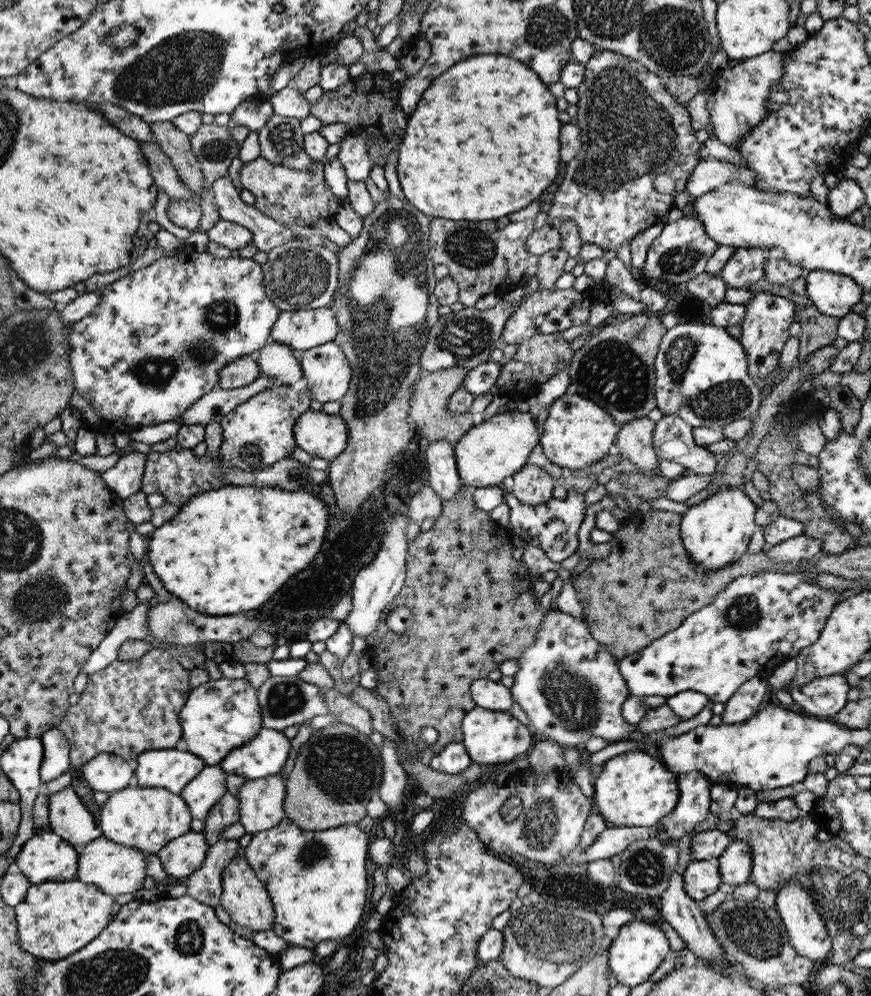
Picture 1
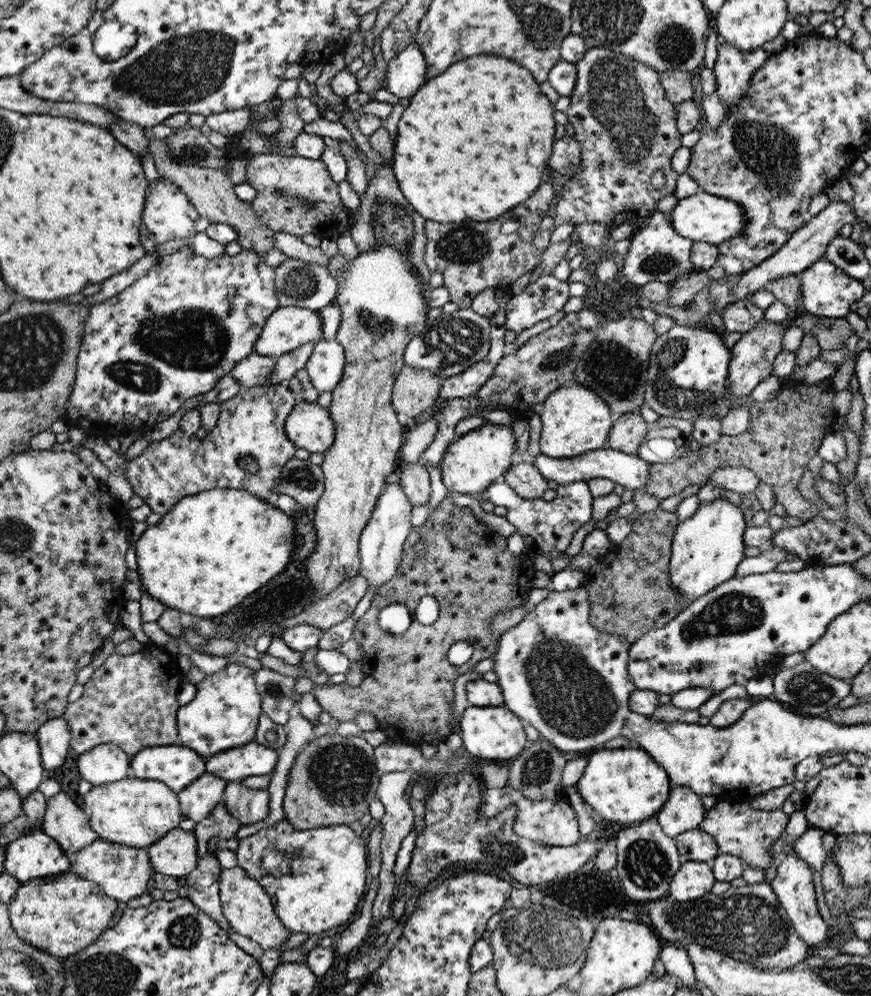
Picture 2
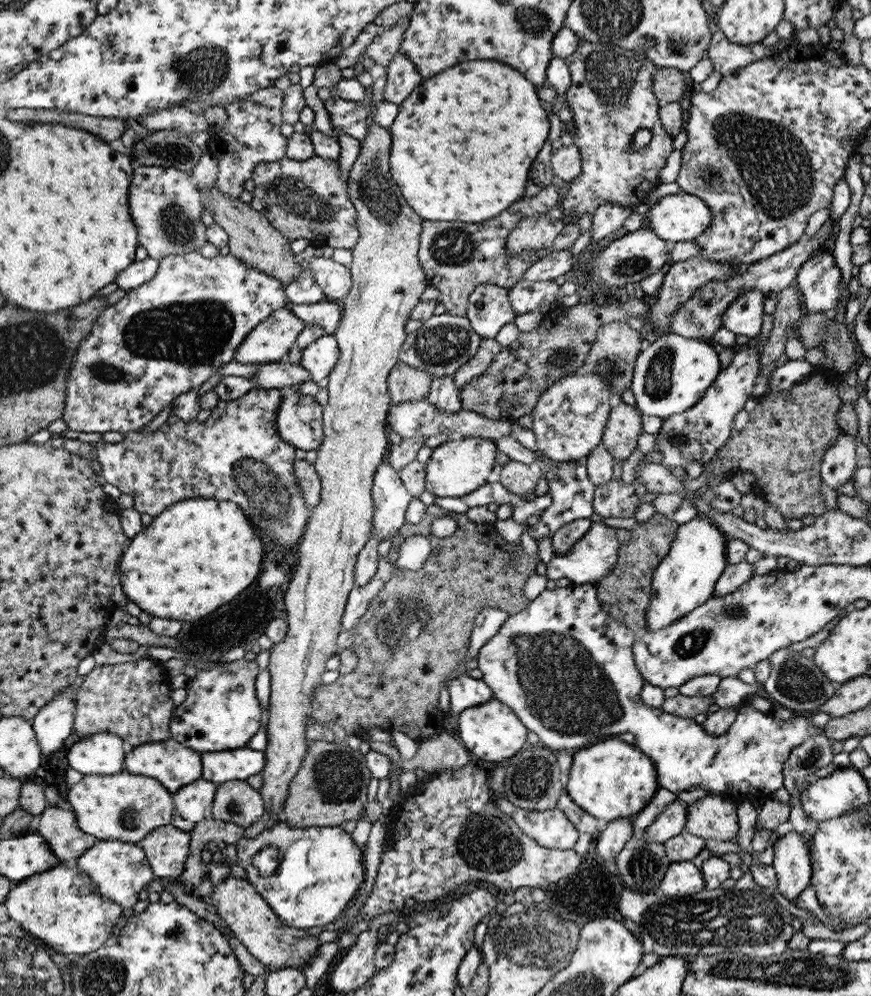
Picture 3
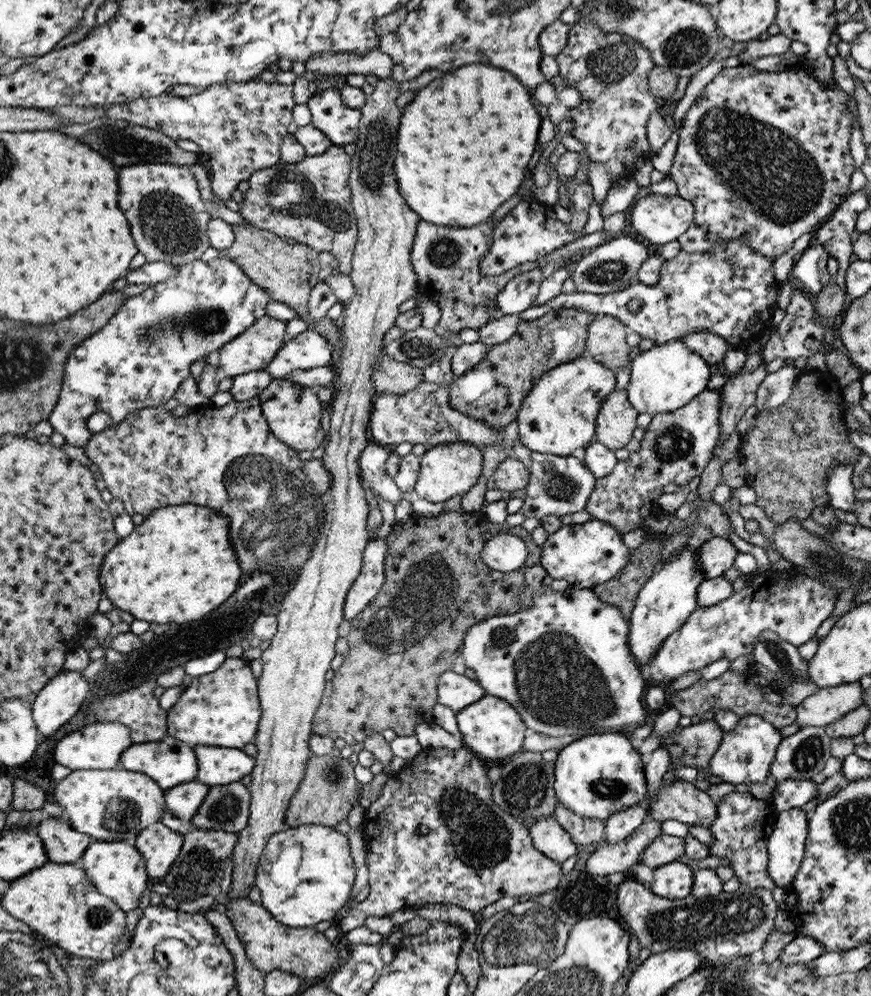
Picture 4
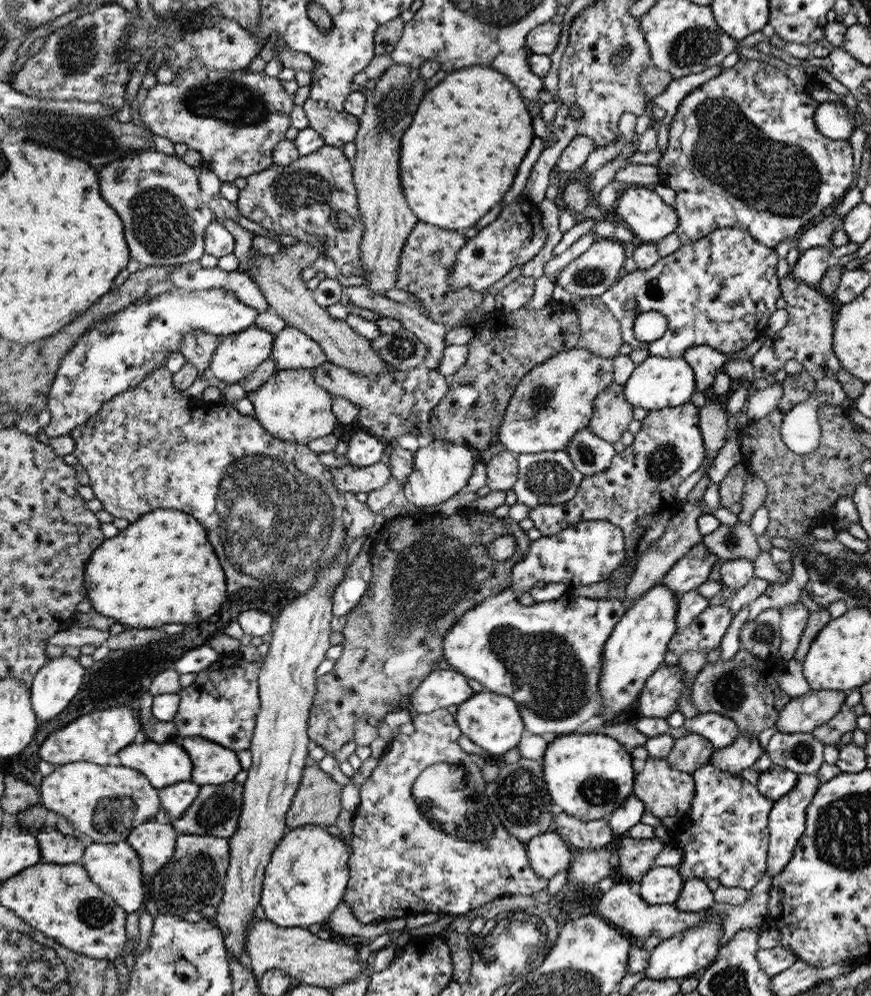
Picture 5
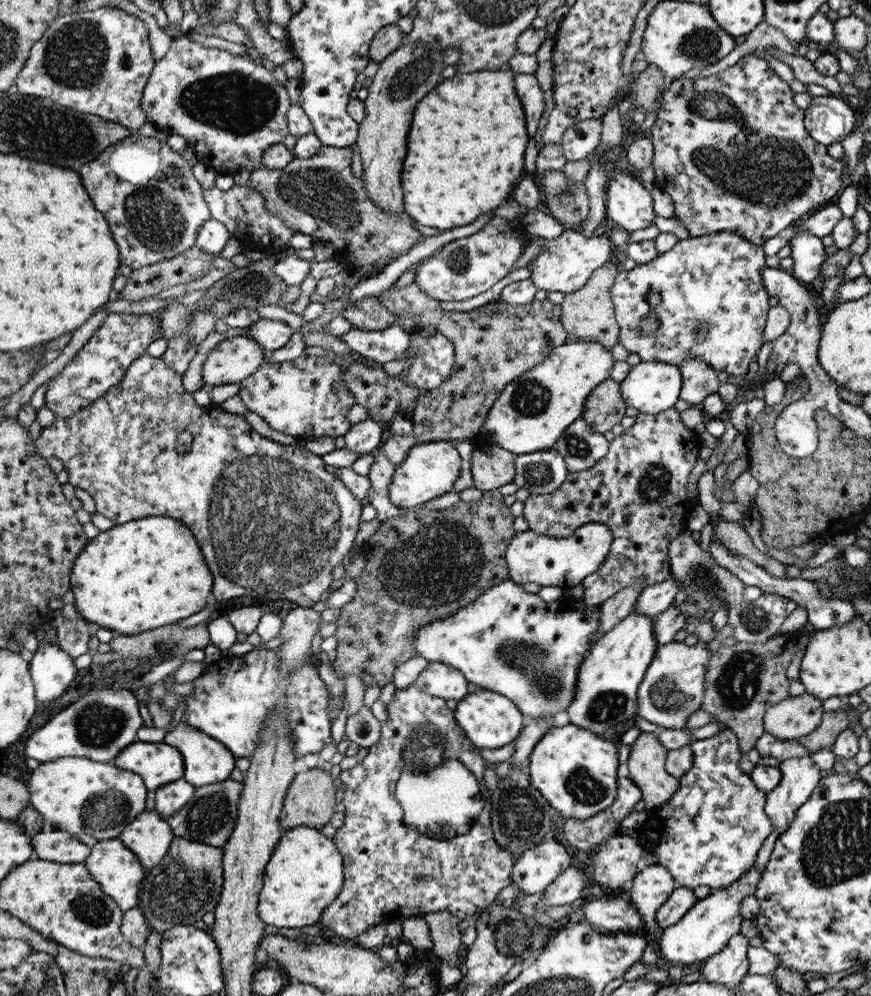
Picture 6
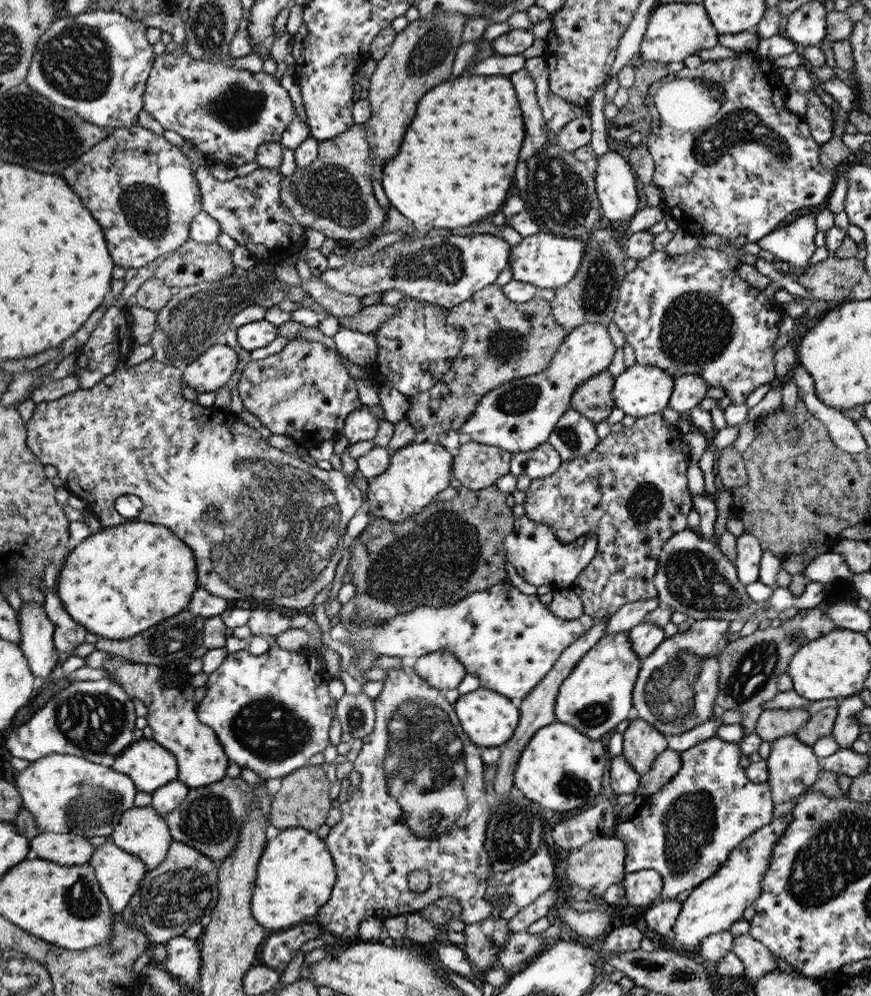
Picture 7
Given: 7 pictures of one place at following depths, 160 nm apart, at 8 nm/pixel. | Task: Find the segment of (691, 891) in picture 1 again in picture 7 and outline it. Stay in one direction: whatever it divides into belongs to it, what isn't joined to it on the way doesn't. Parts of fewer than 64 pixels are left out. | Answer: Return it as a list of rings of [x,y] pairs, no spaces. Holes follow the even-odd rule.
[[[655,870],[627,873],[623,884],[625,899],[632,906],[654,905],[662,897],[663,877]]]

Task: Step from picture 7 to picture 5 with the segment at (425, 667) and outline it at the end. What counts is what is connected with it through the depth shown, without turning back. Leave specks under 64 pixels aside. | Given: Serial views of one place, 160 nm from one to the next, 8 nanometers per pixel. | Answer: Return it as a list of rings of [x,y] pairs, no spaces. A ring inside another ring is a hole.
[[[453,668],[433,671],[412,694],[410,710],[420,714],[448,709],[466,703],[474,695],[468,680]]]

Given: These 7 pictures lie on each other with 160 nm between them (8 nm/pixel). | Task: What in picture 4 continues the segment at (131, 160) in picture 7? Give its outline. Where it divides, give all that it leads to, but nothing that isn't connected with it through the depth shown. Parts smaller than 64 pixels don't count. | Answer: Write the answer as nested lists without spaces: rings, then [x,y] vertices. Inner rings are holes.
[[[138,164],[119,169],[120,172],[120,204],[124,204],[124,212],[131,224],[131,232],[135,244],[146,262],[167,262],[180,265],[201,259],[204,251],[211,247],[207,233],[210,214],[204,210],[204,202],[198,192],[198,184],[194,176],[185,166],[176,164]]]

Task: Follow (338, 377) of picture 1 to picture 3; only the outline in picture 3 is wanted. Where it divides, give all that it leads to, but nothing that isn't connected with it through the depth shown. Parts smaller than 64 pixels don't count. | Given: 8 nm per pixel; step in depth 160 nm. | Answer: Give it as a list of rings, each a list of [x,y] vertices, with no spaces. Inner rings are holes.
[[[322,335],[302,349],[301,365],[309,370],[314,382],[324,380],[339,362],[341,349],[334,335]]]

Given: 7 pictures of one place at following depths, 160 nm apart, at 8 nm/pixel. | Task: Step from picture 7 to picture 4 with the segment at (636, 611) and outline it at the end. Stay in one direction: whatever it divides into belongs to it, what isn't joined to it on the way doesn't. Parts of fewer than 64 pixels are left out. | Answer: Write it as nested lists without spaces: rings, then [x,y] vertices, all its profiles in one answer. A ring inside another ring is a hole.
[[[712,536],[698,548],[699,564],[702,564],[703,576],[716,578],[726,570],[732,569],[734,559],[738,556],[738,549],[724,537]]]

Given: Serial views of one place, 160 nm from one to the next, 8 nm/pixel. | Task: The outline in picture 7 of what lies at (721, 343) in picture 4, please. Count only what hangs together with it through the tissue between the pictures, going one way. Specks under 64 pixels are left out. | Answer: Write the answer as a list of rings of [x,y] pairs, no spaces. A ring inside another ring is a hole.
[[[684,374],[674,378],[674,390],[668,401],[668,408],[672,408],[681,415],[688,414],[708,392],[705,380],[699,374]]]

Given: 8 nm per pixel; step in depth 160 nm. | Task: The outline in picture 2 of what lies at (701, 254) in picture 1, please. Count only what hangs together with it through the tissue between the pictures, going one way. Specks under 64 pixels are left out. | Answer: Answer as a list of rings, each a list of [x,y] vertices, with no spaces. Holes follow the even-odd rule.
[[[656,212],[651,223],[630,238],[632,239],[630,250],[623,258],[624,263],[620,265],[628,282],[639,287],[654,281],[671,284],[678,277],[696,271],[692,261],[692,248],[695,247],[695,242],[676,233],[672,218],[669,217],[662,212]]]

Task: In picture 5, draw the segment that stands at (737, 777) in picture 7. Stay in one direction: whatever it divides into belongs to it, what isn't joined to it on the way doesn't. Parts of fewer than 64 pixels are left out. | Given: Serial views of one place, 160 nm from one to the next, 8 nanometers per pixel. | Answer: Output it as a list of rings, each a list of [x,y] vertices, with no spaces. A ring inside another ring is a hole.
[[[717,713],[699,714],[691,720],[685,720],[685,727],[696,735],[709,740],[714,750],[730,746],[739,736],[739,726],[730,717]],[[711,760],[691,773],[696,794],[690,802],[689,811],[680,818],[682,825],[674,837],[674,847],[683,852],[683,862],[678,869],[684,882],[694,877],[704,878],[706,881],[714,878],[726,888],[750,890],[767,870],[769,814],[774,802],[762,796],[757,786],[743,778],[736,778],[735,773],[718,768]]]

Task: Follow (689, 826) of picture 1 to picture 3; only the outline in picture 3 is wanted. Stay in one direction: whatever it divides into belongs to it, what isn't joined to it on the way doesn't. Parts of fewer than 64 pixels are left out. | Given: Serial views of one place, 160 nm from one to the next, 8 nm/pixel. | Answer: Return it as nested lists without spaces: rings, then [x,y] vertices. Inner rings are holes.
[[[684,801],[670,803],[657,817],[649,824],[643,832],[643,837],[649,842],[658,844],[666,842],[669,838],[684,832],[687,821],[687,804]]]

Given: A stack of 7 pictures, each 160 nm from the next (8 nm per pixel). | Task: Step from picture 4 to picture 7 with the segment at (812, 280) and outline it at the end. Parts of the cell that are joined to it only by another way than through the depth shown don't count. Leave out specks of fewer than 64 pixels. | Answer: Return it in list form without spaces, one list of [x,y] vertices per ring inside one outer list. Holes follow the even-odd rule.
[[[815,215],[800,216],[797,220],[780,228],[758,241],[758,246],[774,255],[778,262],[787,262],[796,268],[806,268],[817,247],[815,235],[818,230]]]

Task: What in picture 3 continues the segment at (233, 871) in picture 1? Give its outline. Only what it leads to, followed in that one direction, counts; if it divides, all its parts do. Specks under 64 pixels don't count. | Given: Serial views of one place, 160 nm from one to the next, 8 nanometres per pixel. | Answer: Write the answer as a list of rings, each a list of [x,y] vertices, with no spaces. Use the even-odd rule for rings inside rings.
[[[228,876],[213,886],[210,900],[228,930],[257,958],[269,973],[283,968],[300,968],[318,952],[318,937],[310,936],[306,929],[288,927],[281,917],[268,906],[250,881]]]

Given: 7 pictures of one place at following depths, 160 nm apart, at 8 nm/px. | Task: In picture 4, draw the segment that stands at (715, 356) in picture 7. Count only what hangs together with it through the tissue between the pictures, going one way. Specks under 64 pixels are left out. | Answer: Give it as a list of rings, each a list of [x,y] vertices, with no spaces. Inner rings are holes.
[[[728,240],[728,244],[722,244],[712,252],[681,251],[674,258],[663,261],[662,272],[656,284],[644,285],[639,281],[637,284],[632,283],[622,291],[608,294],[590,294],[578,291],[570,294],[560,293],[554,300],[541,306],[528,308],[519,314],[521,320],[535,320],[560,308],[583,309],[586,312],[595,313],[597,316],[607,315],[618,318],[634,332],[638,332],[640,338],[653,340],[656,345],[666,344],[671,340],[683,340],[692,332],[707,330],[721,336],[728,344],[744,347],[759,340],[766,332],[766,328],[772,324],[771,319],[776,309],[776,300],[781,287],[781,283],[774,277],[773,261],[758,252],[752,252],[752,248],[748,248],[740,240]],[[633,299],[642,302],[640,310],[635,315],[629,312],[627,306],[628,302]]]

